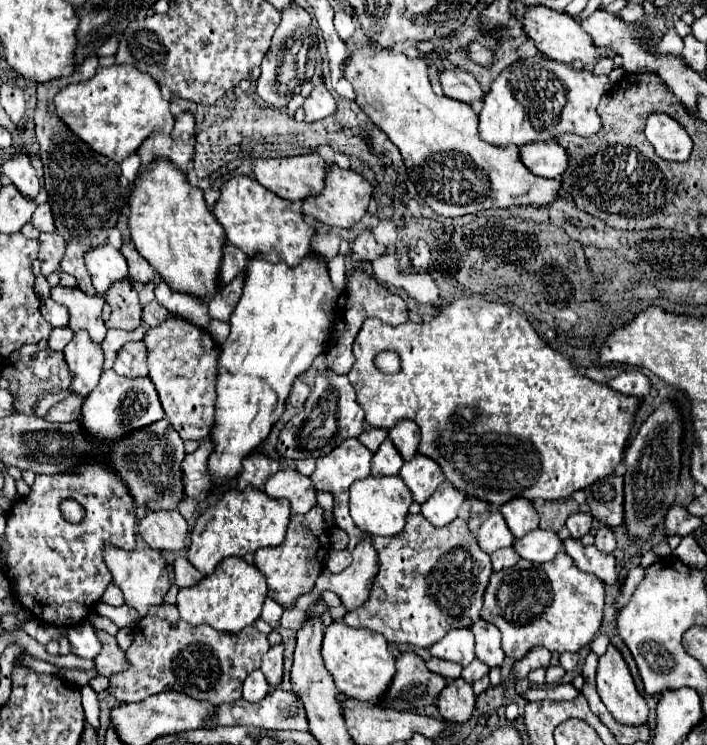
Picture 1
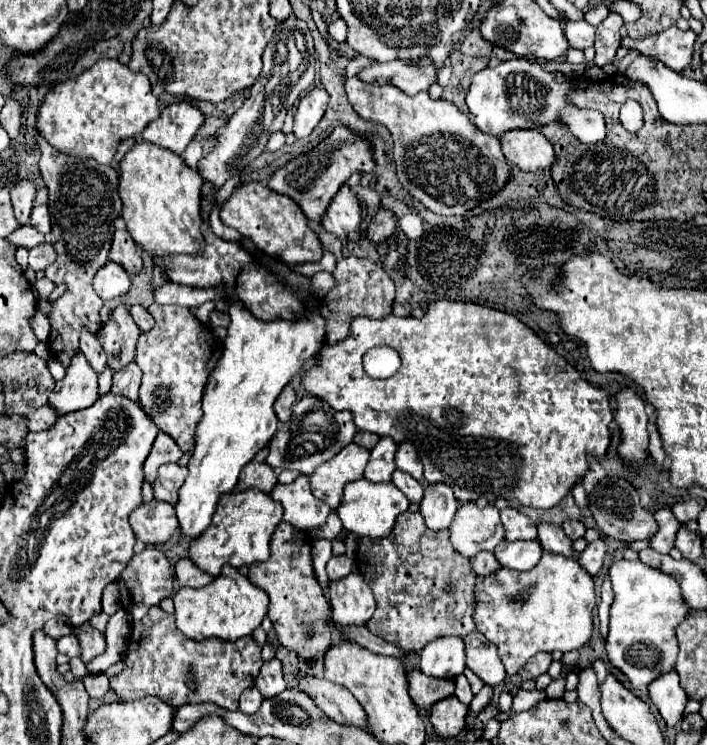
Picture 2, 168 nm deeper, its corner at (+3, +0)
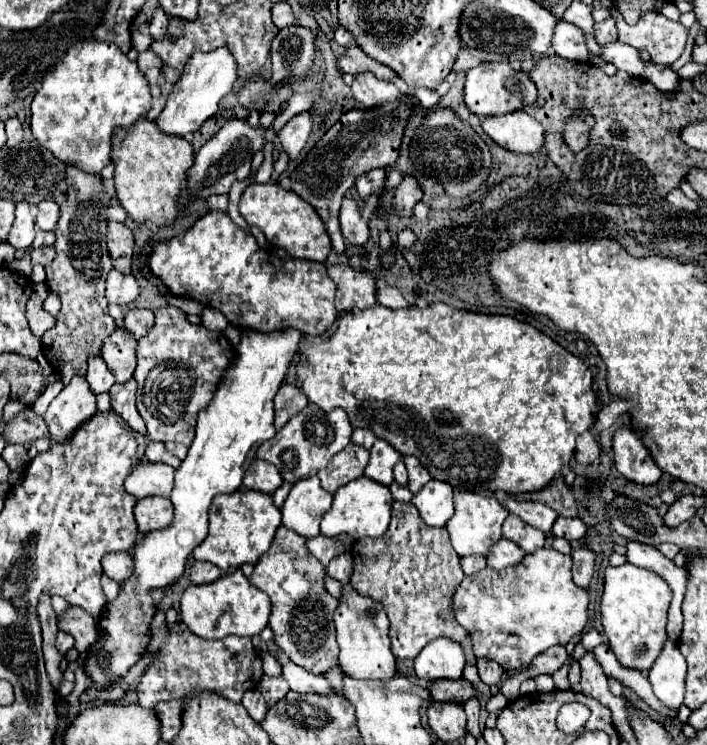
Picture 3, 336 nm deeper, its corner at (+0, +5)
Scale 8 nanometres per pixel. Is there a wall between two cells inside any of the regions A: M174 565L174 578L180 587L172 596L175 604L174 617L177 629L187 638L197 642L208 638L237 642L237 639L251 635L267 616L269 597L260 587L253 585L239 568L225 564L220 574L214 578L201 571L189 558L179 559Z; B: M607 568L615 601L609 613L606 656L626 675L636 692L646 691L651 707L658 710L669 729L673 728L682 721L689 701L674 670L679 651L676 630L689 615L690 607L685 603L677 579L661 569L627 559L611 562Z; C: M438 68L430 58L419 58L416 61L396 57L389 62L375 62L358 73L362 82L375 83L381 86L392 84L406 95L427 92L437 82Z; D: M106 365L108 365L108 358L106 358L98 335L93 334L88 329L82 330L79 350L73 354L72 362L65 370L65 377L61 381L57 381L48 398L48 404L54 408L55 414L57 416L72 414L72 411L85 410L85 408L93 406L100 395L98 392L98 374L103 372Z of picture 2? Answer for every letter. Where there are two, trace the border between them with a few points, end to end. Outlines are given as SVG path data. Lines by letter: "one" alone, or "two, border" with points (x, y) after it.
A: two, border (213, 579), (200, 587), (180, 588)
B: two, border (673, 671), (669, 670), (657, 676), (647, 686), (646, 691)
C: one
D: two, border (79, 349), (85, 359), (98, 373)

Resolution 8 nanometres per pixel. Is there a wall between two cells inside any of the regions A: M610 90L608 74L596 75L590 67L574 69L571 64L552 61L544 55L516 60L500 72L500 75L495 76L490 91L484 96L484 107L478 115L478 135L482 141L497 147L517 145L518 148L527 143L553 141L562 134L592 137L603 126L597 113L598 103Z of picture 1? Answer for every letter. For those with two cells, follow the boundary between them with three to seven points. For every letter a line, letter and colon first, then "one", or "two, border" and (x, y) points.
A: one

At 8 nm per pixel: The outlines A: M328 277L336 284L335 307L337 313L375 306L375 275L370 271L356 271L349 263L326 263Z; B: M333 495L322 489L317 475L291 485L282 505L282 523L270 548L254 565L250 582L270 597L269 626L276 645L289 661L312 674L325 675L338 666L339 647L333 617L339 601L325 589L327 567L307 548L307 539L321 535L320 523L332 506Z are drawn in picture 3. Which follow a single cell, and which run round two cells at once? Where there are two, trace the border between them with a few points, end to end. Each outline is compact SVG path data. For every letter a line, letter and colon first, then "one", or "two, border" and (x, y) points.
A: one
B: two, border (281, 525), (300, 533), (306, 539)

